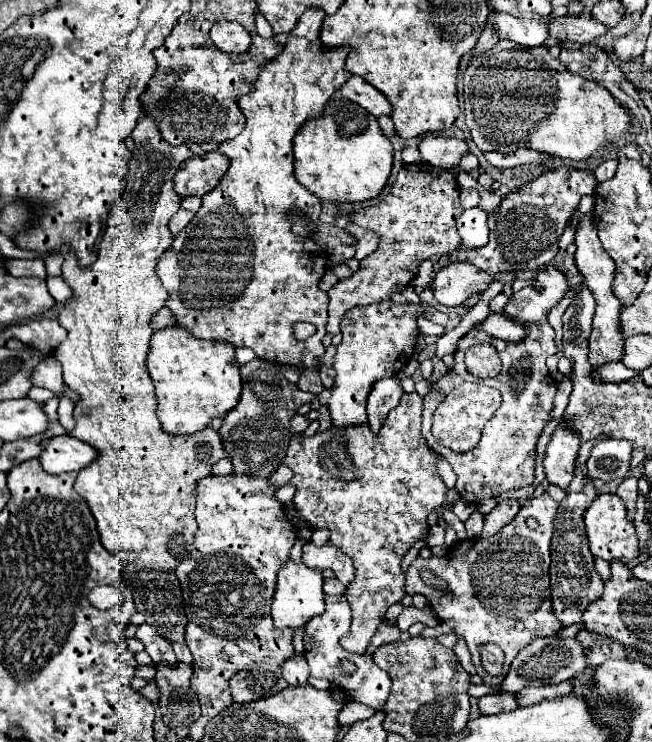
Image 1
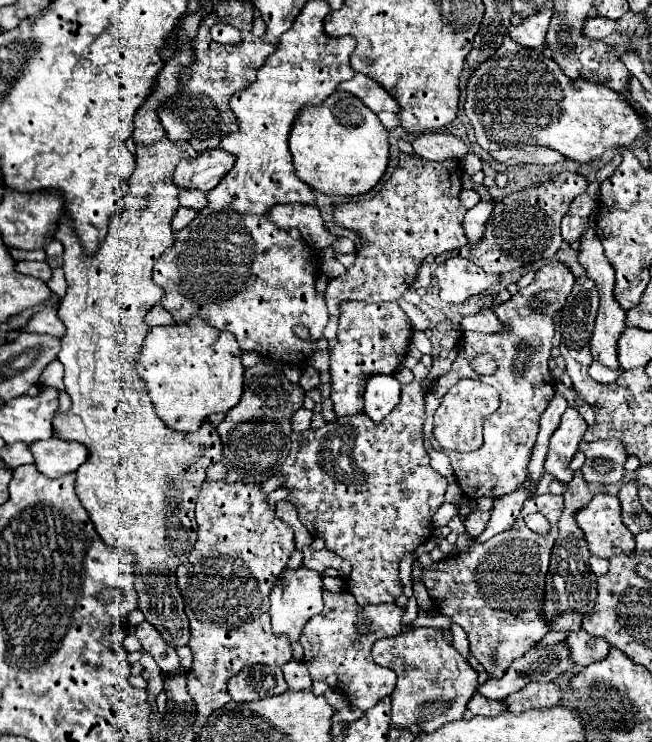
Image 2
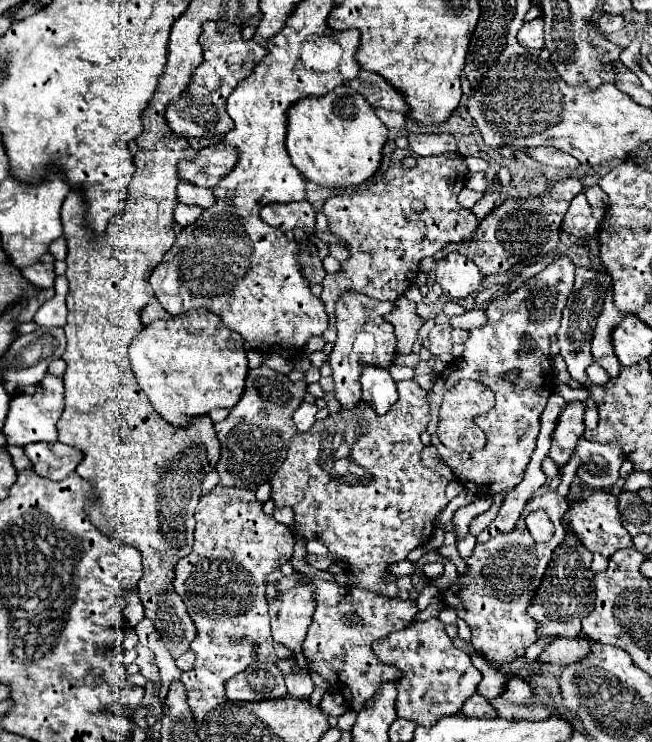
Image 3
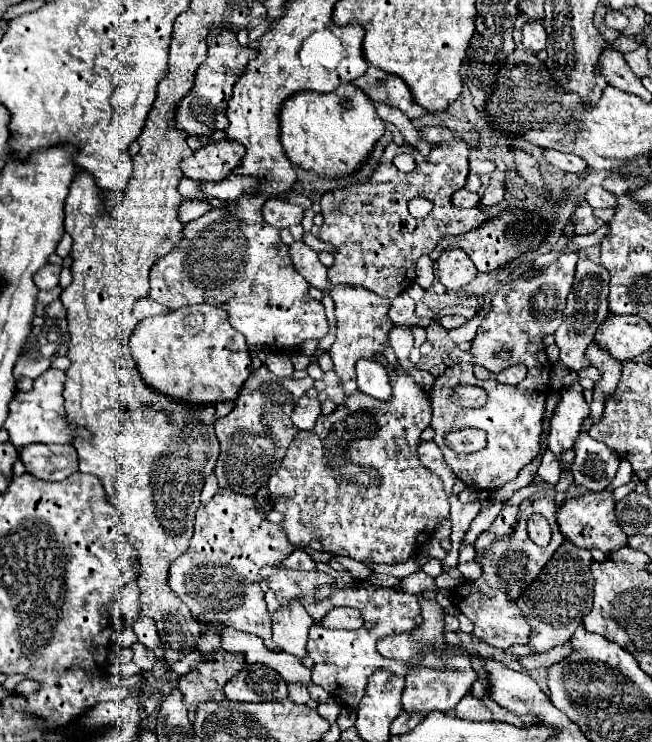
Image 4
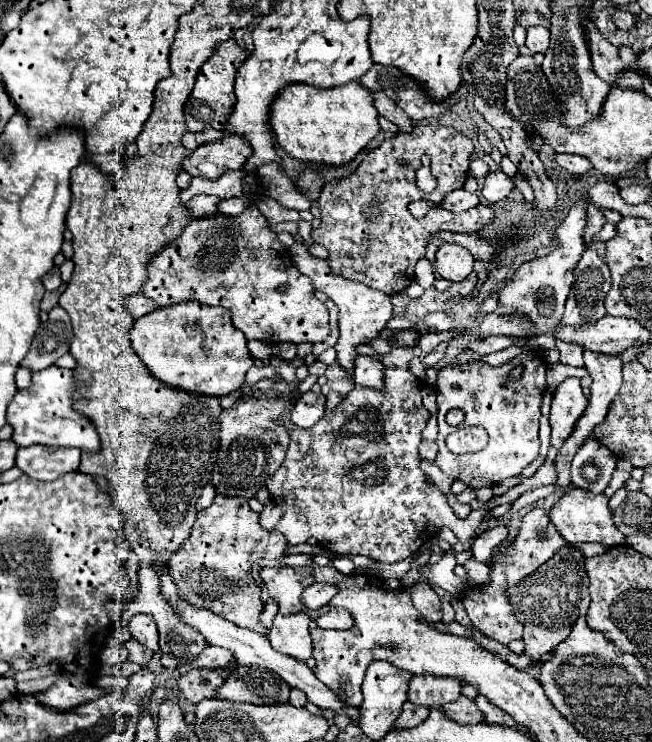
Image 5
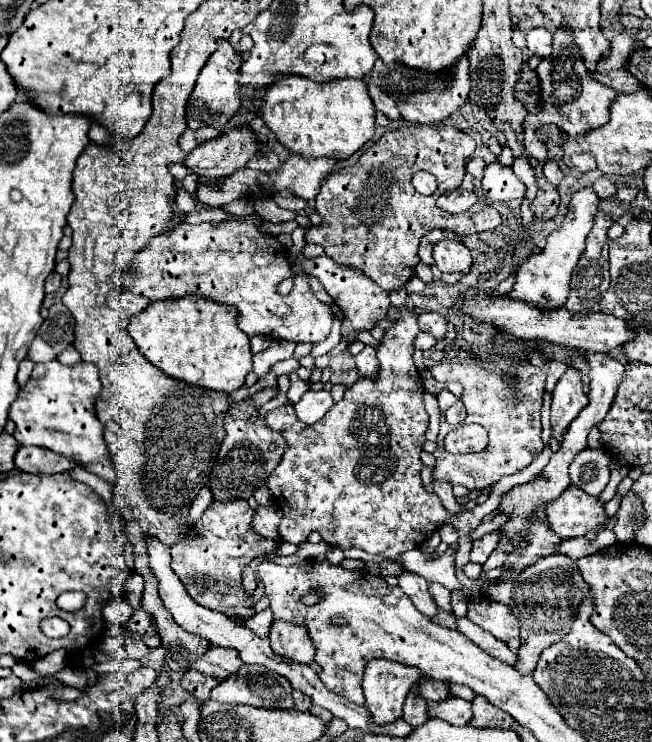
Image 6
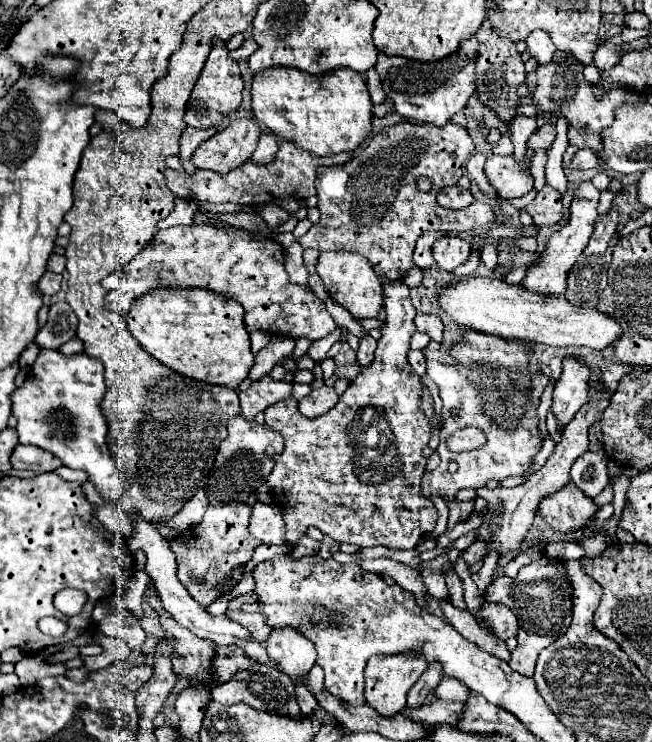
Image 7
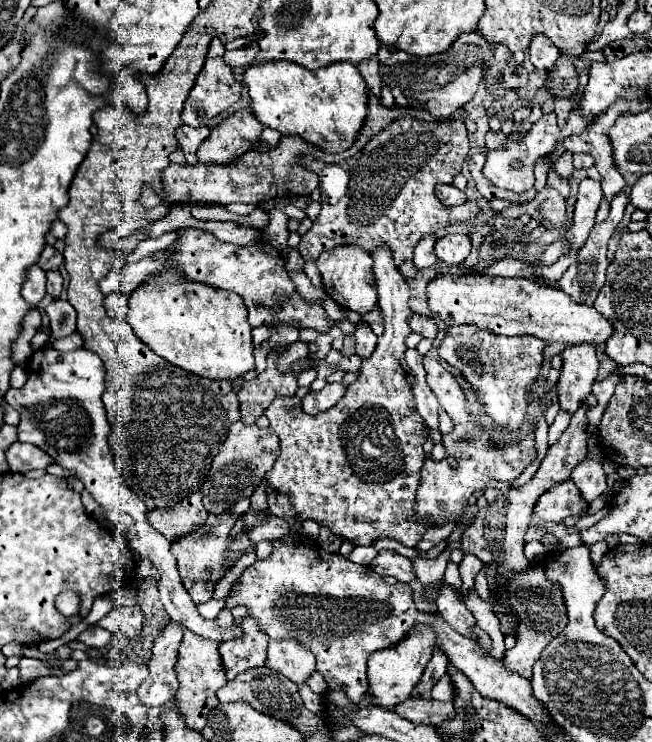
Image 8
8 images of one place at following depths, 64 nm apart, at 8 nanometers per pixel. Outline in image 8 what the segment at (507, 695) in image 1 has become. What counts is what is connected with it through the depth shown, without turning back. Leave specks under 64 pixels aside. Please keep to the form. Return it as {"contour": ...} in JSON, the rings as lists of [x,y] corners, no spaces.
{"contour":[[[406,700],[404,704],[396,706],[396,714],[402,718],[408,718],[412,722],[422,724],[442,724],[446,720],[452,720],[454,716],[454,704],[452,702],[438,702],[438,700]]]}

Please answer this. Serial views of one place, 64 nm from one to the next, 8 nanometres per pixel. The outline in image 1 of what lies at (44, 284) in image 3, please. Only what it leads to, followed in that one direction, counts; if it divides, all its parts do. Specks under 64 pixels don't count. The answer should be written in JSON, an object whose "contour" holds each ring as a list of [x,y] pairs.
{"contour":[[[4,258],[4,270],[10,276],[36,276],[36,278],[46,278],[44,260],[40,260],[40,258],[34,258],[34,260]]]}

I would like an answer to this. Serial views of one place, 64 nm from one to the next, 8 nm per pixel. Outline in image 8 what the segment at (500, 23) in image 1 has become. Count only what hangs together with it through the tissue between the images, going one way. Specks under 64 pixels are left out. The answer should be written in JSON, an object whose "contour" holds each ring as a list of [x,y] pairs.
{"contour":[[[536,34],[532,40],[530,40],[530,48],[528,48],[528,56],[532,60],[532,64],[538,68],[538,70],[548,70],[556,58],[560,56],[558,48],[552,44],[552,40],[548,40],[544,34]]]}

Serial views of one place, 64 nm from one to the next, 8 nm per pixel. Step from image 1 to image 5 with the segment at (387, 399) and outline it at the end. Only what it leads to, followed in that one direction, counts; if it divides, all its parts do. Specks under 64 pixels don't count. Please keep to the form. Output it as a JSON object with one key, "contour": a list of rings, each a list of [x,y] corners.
{"contour":[[[358,356],[354,366],[354,382],[372,390],[384,388],[384,366],[376,358]]]}

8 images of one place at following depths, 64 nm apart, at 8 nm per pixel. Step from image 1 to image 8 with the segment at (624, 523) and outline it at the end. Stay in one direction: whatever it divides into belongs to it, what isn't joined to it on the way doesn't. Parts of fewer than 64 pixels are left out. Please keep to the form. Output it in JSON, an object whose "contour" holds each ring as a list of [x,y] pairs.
{"contour":[[[566,480],[540,496],[534,514],[544,522],[562,524],[568,516],[584,514],[586,510],[588,510],[588,502],[582,498],[576,484],[572,480]]]}

